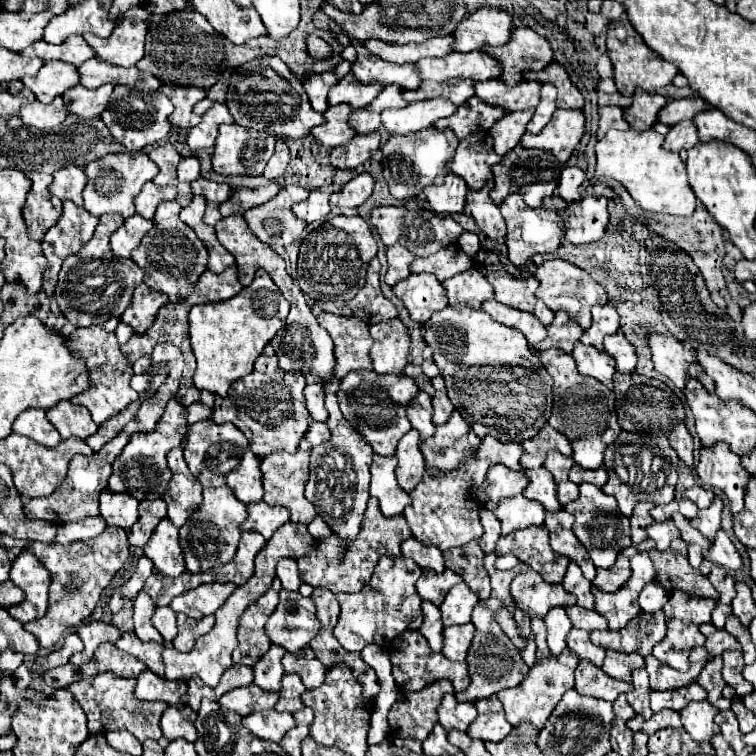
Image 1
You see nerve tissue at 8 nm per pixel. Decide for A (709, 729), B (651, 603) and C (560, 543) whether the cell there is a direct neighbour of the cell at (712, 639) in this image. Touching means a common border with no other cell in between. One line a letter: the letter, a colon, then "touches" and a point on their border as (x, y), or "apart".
A: apart
B: apart
C: apart

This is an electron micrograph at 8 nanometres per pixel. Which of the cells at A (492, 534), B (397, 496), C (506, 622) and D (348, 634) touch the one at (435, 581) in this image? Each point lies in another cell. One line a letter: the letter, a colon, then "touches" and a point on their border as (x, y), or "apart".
A: apart
B: apart
C: apart
D: touches (415, 586)

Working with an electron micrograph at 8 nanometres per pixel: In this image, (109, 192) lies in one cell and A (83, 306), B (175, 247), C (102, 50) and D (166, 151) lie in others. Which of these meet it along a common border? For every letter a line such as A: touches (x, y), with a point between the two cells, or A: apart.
A: touches (113, 212)
B: apart
C: apart
D: touches (155, 163)

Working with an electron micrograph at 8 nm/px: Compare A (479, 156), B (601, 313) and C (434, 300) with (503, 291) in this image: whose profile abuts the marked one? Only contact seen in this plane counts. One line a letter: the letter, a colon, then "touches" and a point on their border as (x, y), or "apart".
A: apart
B: apart
C: apart

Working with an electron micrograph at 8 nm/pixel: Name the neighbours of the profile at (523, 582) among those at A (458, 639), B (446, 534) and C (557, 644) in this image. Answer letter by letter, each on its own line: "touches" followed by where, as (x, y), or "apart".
A: apart
B: apart
C: touches (552, 608)

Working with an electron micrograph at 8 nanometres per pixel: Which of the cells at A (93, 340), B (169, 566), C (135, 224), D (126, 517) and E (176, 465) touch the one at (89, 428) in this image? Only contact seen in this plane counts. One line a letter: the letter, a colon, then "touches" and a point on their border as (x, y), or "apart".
A: touches (87, 409)
B: apart
C: apart
D: apart
E: apart

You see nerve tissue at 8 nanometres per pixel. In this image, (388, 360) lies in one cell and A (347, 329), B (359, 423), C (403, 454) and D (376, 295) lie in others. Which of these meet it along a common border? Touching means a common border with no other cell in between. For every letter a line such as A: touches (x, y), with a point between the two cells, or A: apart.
A: touches (370, 347)
B: touches (386, 373)
C: apart
D: touches (383, 320)

